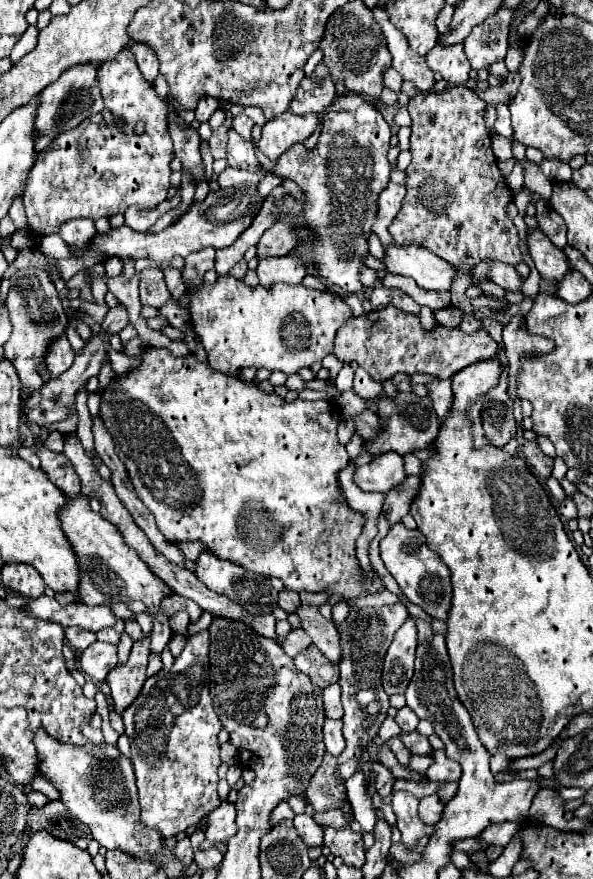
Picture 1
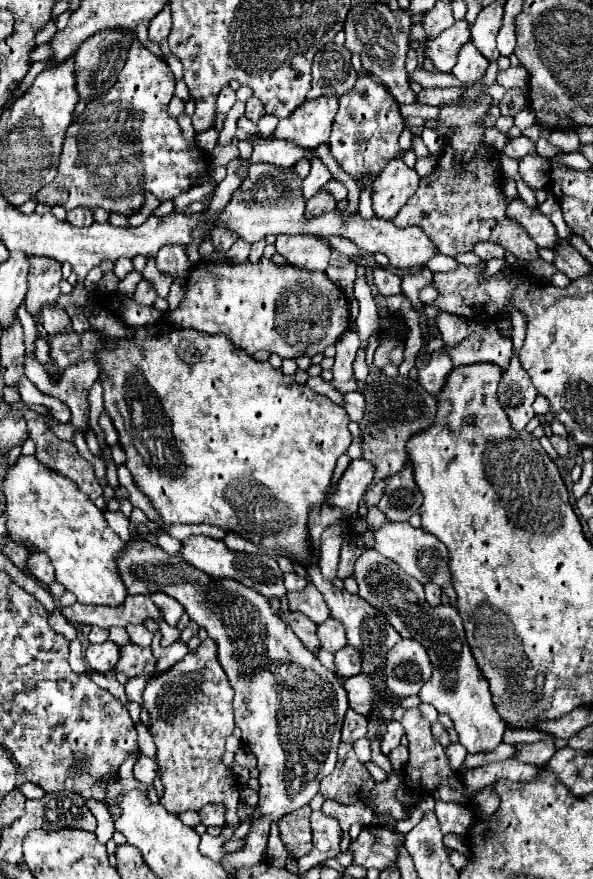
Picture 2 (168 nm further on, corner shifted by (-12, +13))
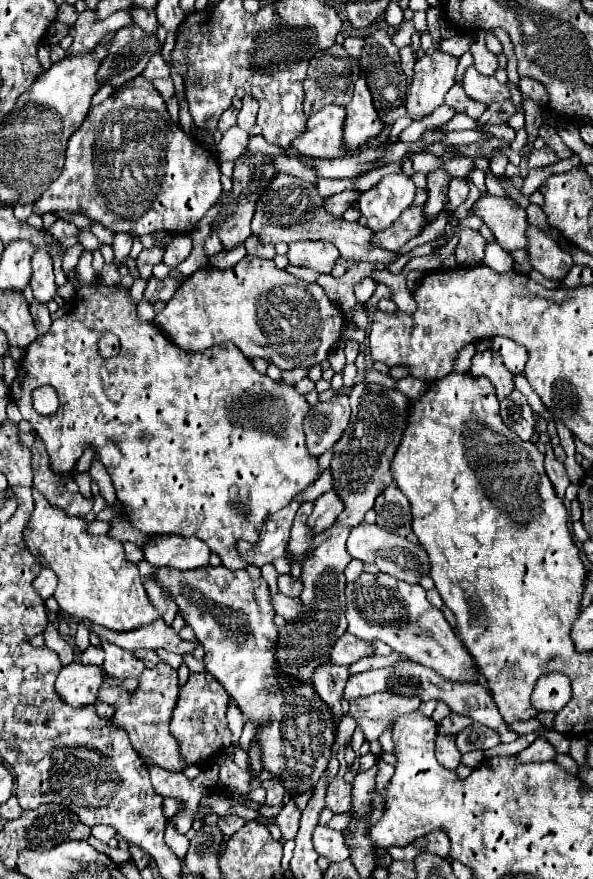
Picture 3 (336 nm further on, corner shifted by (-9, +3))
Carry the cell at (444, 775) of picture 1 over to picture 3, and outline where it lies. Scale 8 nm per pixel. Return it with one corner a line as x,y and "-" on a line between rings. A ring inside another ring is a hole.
537,738
529,748
525,748
523,752
517,754
517,758
525,760
525,762
541,762
541,760
553,760
557,756
555,748
545,740
545,738

